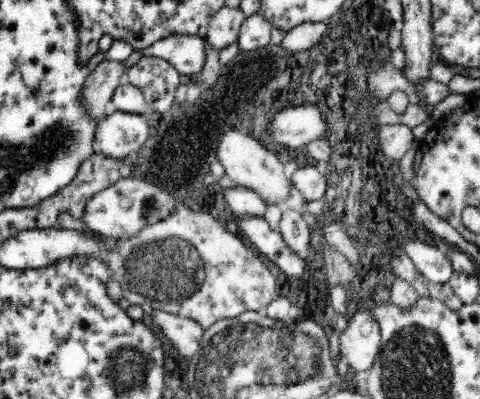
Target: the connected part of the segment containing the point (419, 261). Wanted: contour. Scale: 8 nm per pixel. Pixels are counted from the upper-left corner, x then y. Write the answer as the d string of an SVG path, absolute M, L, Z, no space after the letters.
M421 241L411 242L405 252L417 270L435 284L445 284L454 274L453 261L437 247Z

